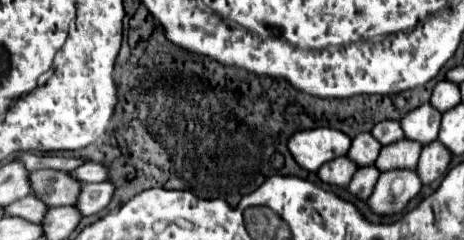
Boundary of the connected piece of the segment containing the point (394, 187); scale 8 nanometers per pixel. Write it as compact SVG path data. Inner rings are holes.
M384 172L380 174L366 204L378 216L394 216L408 206L420 188L422 182L418 180L416 172Z

